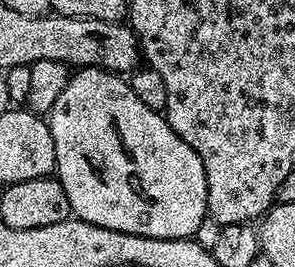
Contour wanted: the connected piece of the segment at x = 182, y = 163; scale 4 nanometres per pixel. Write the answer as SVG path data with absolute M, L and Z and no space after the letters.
M83 67L74 70L69 76L67 87L59 93L55 105L49 111L47 122L51 129L51 137L55 141L55 178L63 185L63 193L67 193L69 210L76 218L84 223L94 223L112 231L122 231L128 235L142 235L152 239L188 239L196 236L199 225L207 218L207 177L203 169L203 161L199 161L199 153L187 145L187 141L180 139L171 129L164 114L152 111L143 105L139 97L131 89L131 85L120 74L106 71L99 67Z

